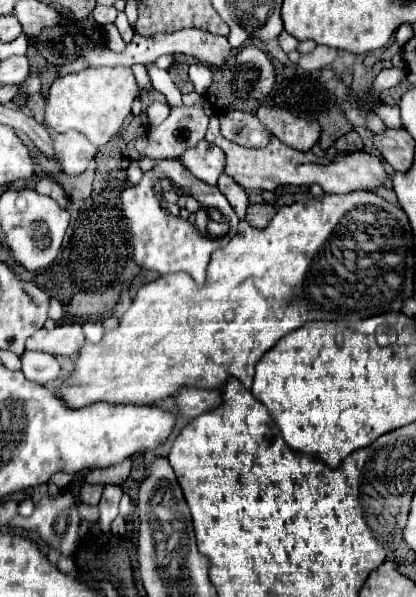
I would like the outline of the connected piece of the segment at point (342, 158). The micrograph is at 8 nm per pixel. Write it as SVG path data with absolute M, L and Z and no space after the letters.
M211 116L205 140L211 144L217 144L225 152L227 156L225 174L229 174L243 188L275 190L277 186L285 186L285 184L295 184L295 186L319 184L325 194L349 194L357 190L377 192L385 186L385 180L389 178L381 156L369 154L365 150L337 154L335 158L329 160L329 158L319 158L313 152L297 152L277 138L271 138L271 142L265 148L245 148L245 146L233 144L221 136L217 116Z

